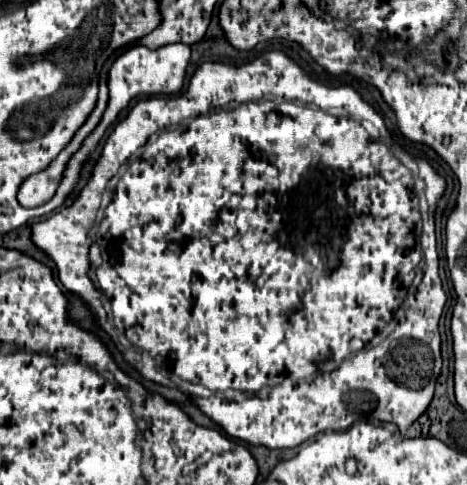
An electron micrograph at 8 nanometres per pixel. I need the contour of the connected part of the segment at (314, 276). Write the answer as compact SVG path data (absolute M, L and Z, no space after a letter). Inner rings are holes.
M271 50L271 52L265 52L265 54L263 54L263 56L259 56L257 60L243 63L238 66L235 64L224 64L223 62L205 62L205 64L201 64L201 66L197 68L197 72L191 76L189 86L187 86L187 90L185 90L183 94L173 96L173 98L145 98L145 100L139 100L139 102L137 102L137 104L135 104L135 106L127 112L127 116L115 124L113 132L111 132L111 134L107 136L107 140L105 140L105 146L103 146L103 150L101 150L101 156L97 158L97 162L95 162L95 166L93 166L93 172L91 172L91 178L89 178L89 182L85 184L85 188L77 194L77 198L73 200L73 204L71 204L71 206L63 206L63 208L59 208L59 210L55 210L55 214L53 214L53 216L49 216L49 218L45 218L45 220L39 220L39 222L33 222L33 224L31 224L31 242L33 242L33 244L41 250L41 252L45 252L45 254L47 254L47 256L55 262L61 284L63 284L69 292L77 292L77 296L81 296L81 298L83 298L93 312L99 328L112 337L116 346L118 343L118 338L116 338L117 328L123 328L123 334L129 338L129 342L131 342L131 344L141 344L141 346L135 346L135 348L137 348L139 352L145 352L147 356L144 356L141 353L122 353L126 362L131 364L142 375L142 377L147 380L170 388L180 389L182 392L189 392L191 395L197 394L197 396L205 396L205 398L201 398L199 402L195 402L195 406L197 406L197 408L199 408L205 416L209 416L215 424L219 424L219 426L221 426L221 428L223 428L229 436L239 438L239 440L245 440L245 442L249 442L251 446L265 446L265 448L269 448L269 450L287 450L287 448L295 448L295 446L303 444L305 440L309 440L311 436L315 436L315 434L319 434L319 432L323 432L323 430L337 430L337 432L347 430L347 428L349 428L349 426L351 426L357 418L375 418L375 420L381 420L381 422L393 422L393 424L397 424L397 426L399 426L399 430L401 430L403 434L407 434L407 428L409 428L409 426L411 426L411 424L413 424L413 422L415 422L415 420L417 420L417 418L419 418L419 416L427 410L427 406L431 404L433 394L435 394L435 386L437 386L437 378L439 378L439 374L441 374L443 358L441 358L441 334L439 334L439 321L441 314L443 314L443 308L445 308L445 302L447 302L447 294L443 289L442 281L439 276L440 260L437 260L437 256L431 256L431 249L426 249L424 251L424 259L420 265L423 271L421 286L419 286L419 290L415 292L415 296L409 296L409 288L411 288L409 278L411 278L411 276L415 278L415 268L417 268L417 264L419 264L419 262L421 262L421 258L423 258L423 252L421 252L421 248L417 246L417 236L415 236L417 222L421 222L419 196L417 196L417 192L415 192L415 178L413 178L411 170L409 170L407 166L403 166L403 164L401 164L401 162L393 156L391 148L389 148L385 142L371 138L371 136L369 136L369 132L361 126L361 122L357 122L357 120L369 120L369 122L373 122L373 124L375 124L375 126L383 132L383 136L387 134L387 126L385 126L383 118L379 116L379 112L375 112L375 108L373 108L373 106L365 106L365 104L367 104L367 102L361 98L361 94L359 94L352 85L340 84L339 86L330 86L319 80L311 78L311 76L309 76L309 74L307 74L307 72L305 72L305 70L303 70L297 62L293 62L293 60L291 60L291 58L289 58L283 50ZM333 106L343 106L343 108L345 108L345 110L342 108L335 109L335 112L337 114L340 113L341 116L335 116L335 114L329 114L329 112L327 112L327 110L333 111ZM153 132L159 132L159 136L157 136L157 140L155 140L153 144L149 144L149 142L147 142L147 138L149 138ZM129 158L135 158L135 160L127 164L127 172L119 178L119 182L117 182L115 190L111 192L111 202L109 202L109 206L105 208L103 218L101 218L101 222L99 222L99 230L97 230L97 238L95 238L95 242L97 242L97 244L95 243L93 245L93 243L91 244L91 238L89 238L89 230L95 226L95 216L97 216L97 210L101 208L101 200L103 200L103 196L105 196L105 192L107 192L107 182L109 182L109 180L117 174L119 166L121 166L121 164L125 164ZM87 270L89 270L89 275L90 272L95 272L95 274L97 274L97 284L99 284L99 290L101 291L97 290L97 288L93 286L93 282L87 278ZM103 294L111 300L111 312L113 312L113 318L115 318L115 326L117 326L117 328L114 326L113 321L109 320L108 314L103 306ZM387 332L389 332L391 336L387 336L381 344L373 344L373 346L369 346L369 344L375 340L375 336L379 336L379 334L387 334ZM156 362L157 366L167 364L167 366L169 366L169 368L171 368L171 370L173 370L173 372L181 378L181 387L175 385L169 374L166 373L165 377L164 371L161 371L160 369L157 371ZM187 376L191 378L191 382L193 383L183 381L187 378ZM247 388L261 388L261 392L263 392L263 390L267 390L267 392L265 392L265 396L259 396L259 394L251 394Z

